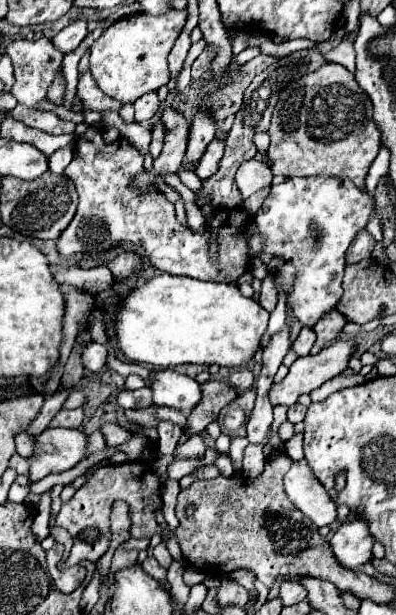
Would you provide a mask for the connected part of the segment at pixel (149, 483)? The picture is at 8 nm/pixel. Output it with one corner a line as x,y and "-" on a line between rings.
130,461
124,465
104,465
90,475
90,479
74,493
70,501
62,503
62,509
56,517
56,525
68,529
74,537
74,547
70,551
70,557
64,561
64,567
78,565
84,559
96,563
102,557
102,553
106,553
110,543
110,509
116,499
122,499
130,505
132,537
152,537
154,533
162,533
160,525
154,519
154,509
160,505
160,483
156,475
150,469
144,469
142,465
146,463

